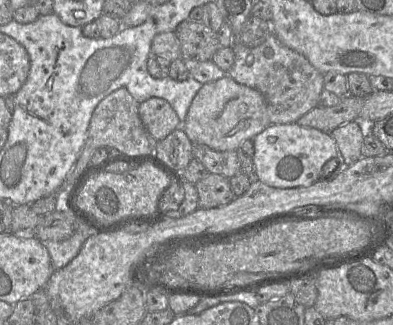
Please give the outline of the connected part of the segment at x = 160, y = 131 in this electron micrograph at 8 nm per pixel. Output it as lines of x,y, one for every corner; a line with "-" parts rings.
151,97
140,103
138,113
147,132
157,141
181,126
172,106
162,98

